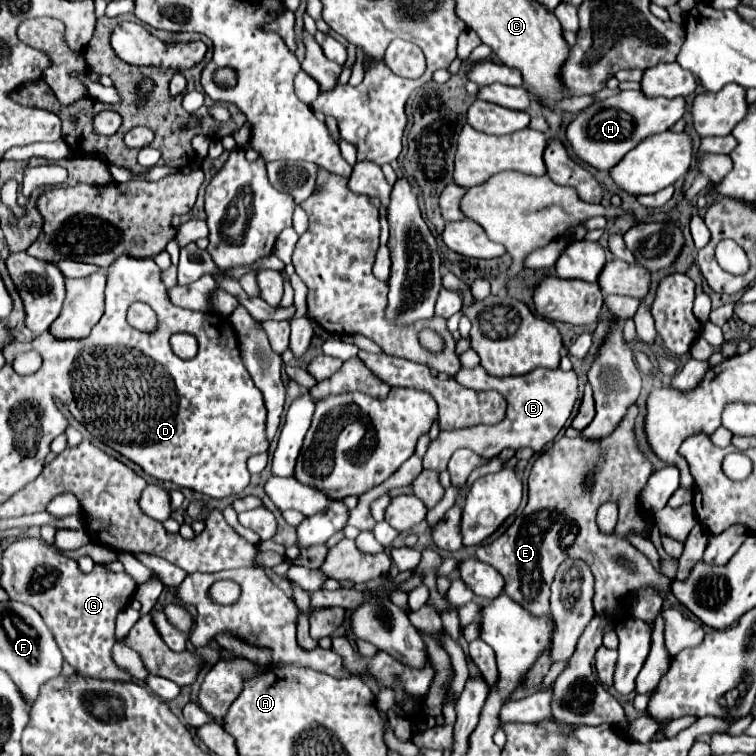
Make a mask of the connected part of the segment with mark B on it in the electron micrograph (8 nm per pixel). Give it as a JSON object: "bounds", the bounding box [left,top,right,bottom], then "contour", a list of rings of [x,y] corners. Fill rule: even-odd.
{"bounds":[424,366,578,472],"contour":[[[482,366],[480,368],[462,368],[456,376],[456,382],[460,382],[460,386],[472,388],[472,390],[496,390],[500,392],[506,402],[506,416],[502,422],[494,424],[494,426],[470,426],[470,428],[460,428],[460,430],[442,430],[438,434],[436,440],[432,440],[428,444],[428,450],[424,454],[424,468],[428,470],[436,470],[442,472],[448,466],[450,456],[458,450],[458,448],[470,448],[474,450],[478,456],[482,458],[494,458],[498,456],[504,448],[532,448],[536,454],[542,452],[542,448],[546,444],[550,444],[556,434],[560,432],[560,428],[566,424],[566,420],[570,418],[570,412],[574,408],[574,402],[578,398],[578,380],[576,380],[576,372],[568,370],[564,372],[562,368],[556,370],[532,370],[524,376],[508,376],[508,378],[496,378],[492,374],[488,374]]]}

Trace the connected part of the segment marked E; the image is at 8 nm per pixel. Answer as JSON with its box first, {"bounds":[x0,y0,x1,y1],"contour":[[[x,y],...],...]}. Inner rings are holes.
{"bounds":[480,404,668,618],"contour":[[[632,404],[620,426],[616,426],[616,432],[606,440],[592,442],[582,434],[556,440],[532,466],[524,514],[516,518],[498,540],[482,546],[486,558],[480,560],[488,562],[504,576],[504,594],[512,596],[512,600],[522,604],[528,612],[546,614],[550,610],[550,584],[558,566],[568,556],[582,558],[590,564],[596,578],[594,610],[598,614],[606,612],[622,618],[622,598],[644,584],[660,586],[662,596],[666,598],[668,582],[662,582],[650,560],[628,540],[632,532],[650,538],[650,524],[640,504],[640,494],[652,476],[654,466],[644,456],[634,436],[636,418],[638,406]],[[610,500],[618,500],[618,524],[612,534],[602,534],[596,524],[596,512]],[[624,562],[630,562],[632,566],[624,566]]]}

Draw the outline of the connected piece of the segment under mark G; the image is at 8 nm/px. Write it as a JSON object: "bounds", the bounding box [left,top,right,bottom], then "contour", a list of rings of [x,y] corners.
{"bounds":[2,538,136,682],"contour":[[[18,538],[16,542],[8,544],[4,550],[4,574],[2,574],[2,588],[8,592],[10,600],[24,602],[38,610],[38,614],[44,618],[46,626],[54,634],[54,640],[64,654],[64,660],[76,670],[78,676],[84,678],[100,678],[100,680],[114,680],[114,682],[128,682],[130,676],[126,672],[120,672],[116,664],[110,658],[110,648],[114,646],[114,622],[116,616],[128,606],[130,598],[136,592],[136,582],[126,572],[110,572],[104,568],[104,564],[96,564],[92,572],[84,574],[78,568],[78,560],[62,554],[54,544],[44,542],[42,538]]]}

